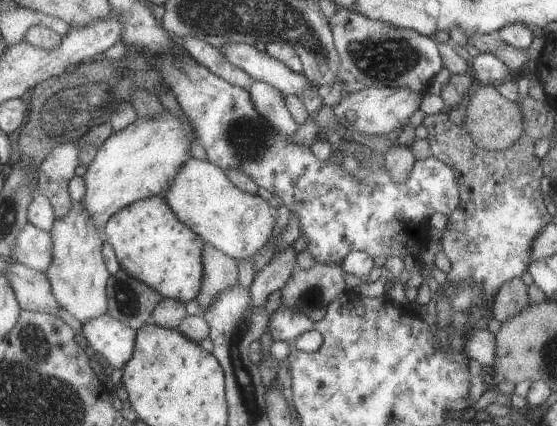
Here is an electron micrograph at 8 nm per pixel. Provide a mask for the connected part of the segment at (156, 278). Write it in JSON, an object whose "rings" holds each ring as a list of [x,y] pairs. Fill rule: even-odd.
{"rings":[[[157,195],[118,212],[108,222],[106,241],[112,244],[122,269],[162,294],[180,302],[198,299],[203,288],[203,262],[206,242],[170,208],[168,200]]]}

